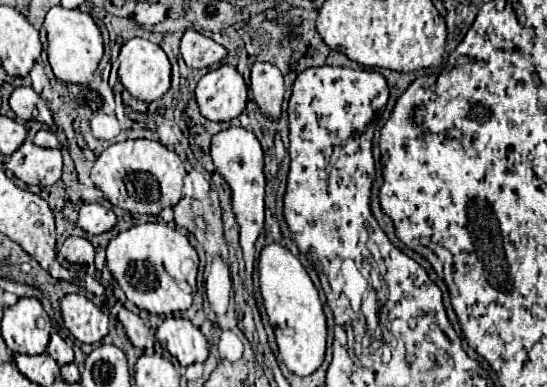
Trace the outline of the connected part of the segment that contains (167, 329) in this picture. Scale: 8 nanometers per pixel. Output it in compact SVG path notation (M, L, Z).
M167 318L157 328L157 340L163 348L169 350L173 358L179 360L179 364L191 366L195 362L205 362L209 356L209 346L205 336L199 328L195 328L185 318Z

